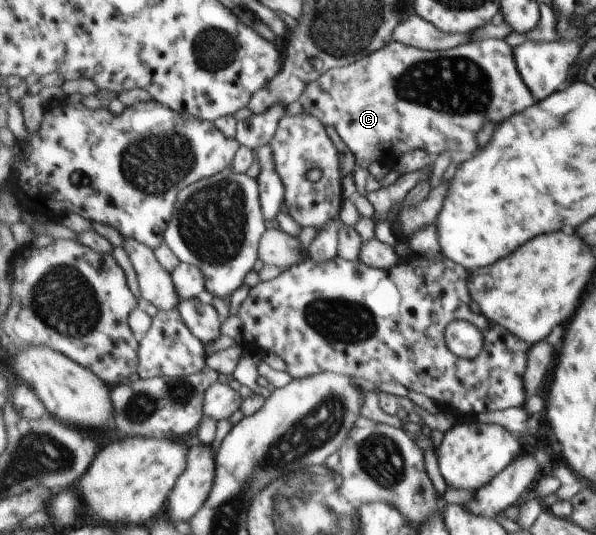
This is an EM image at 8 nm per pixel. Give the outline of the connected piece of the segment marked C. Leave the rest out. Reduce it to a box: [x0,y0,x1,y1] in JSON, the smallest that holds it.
[299,39,538,167]

